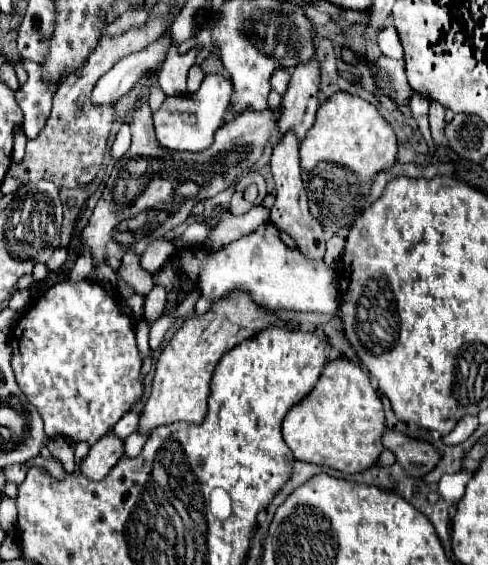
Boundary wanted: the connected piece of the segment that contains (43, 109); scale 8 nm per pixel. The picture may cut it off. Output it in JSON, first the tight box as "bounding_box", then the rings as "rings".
{"bounding_box":[22,60,56,138],"rings":[[[24,60],[22,62],[24,70],[28,72],[28,84],[22,88],[26,94],[26,102],[22,102],[22,112],[24,112],[24,132],[28,138],[34,138],[38,130],[42,130],[48,110],[52,106],[52,94],[56,90],[48,90],[44,82],[40,82],[40,68],[36,62]]]}

